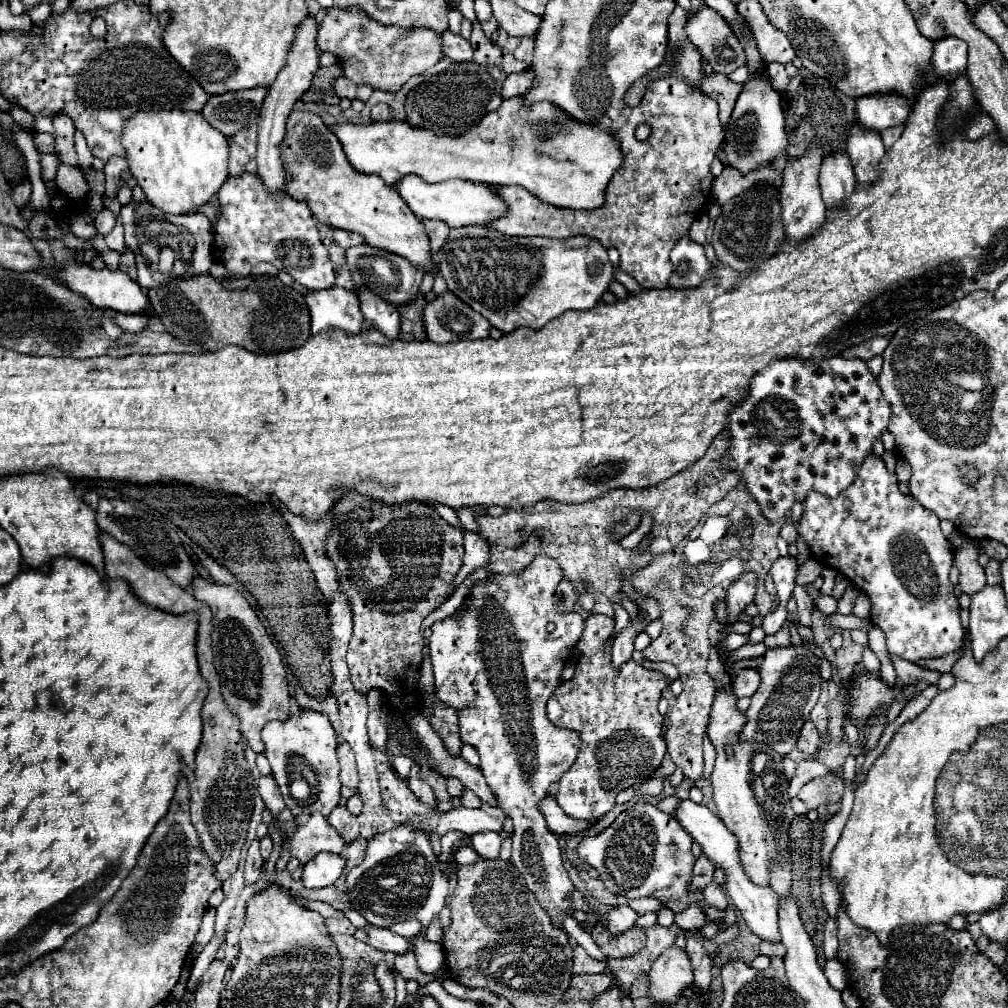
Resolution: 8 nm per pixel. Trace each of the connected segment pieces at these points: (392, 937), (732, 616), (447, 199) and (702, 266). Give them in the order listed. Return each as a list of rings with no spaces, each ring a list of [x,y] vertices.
[[[367,926],[365,930],[357,930],[355,932],[357,940],[367,942],[369,946],[381,950],[381,952],[393,952],[397,956],[403,956],[409,952],[411,942],[407,938],[401,938],[385,928],[377,928],[377,926]]]
[[[743,572],[741,578],[727,588],[725,596],[727,616],[729,616],[727,624],[735,624],[739,620],[743,610],[753,602],[755,592],[757,592],[757,576],[753,576],[753,572]]]
[[[405,176],[397,184],[397,192],[407,202],[407,206],[413,210],[415,216],[419,216],[421,220],[425,218],[441,220],[449,228],[491,224],[493,220],[505,216],[507,212],[507,204],[497,192],[489,190],[485,184],[473,184],[467,180],[445,180],[437,184],[427,184],[419,176]]]
[[[683,236],[673,246],[671,264],[673,264],[673,272],[669,284],[673,288],[693,288],[701,284],[711,266],[705,258],[703,246],[693,242],[689,236]]]

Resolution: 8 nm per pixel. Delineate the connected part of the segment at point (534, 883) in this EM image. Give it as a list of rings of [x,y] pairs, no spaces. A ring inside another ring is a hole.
[[[537,556],[529,568],[521,574],[495,574],[491,582],[483,580],[473,588],[473,594],[465,600],[469,608],[455,614],[443,622],[433,624],[433,634],[429,638],[429,658],[435,676],[435,696],[455,710],[459,710],[459,734],[461,740],[473,746],[481,756],[481,772],[487,784],[497,796],[499,808],[513,820],[513,866],[525,878],[527,888],[535,894],[541,908],[549,914],[551,924],[563,928],[563,920],[573,916],[575,908],[567,898],[573,894],[575,886],[567,876],[563,866],[561,848],[557,836],[549,832],[543,814],[537,804],[547,796],[547,790],[561,774],[571,768],[579,754],[581,738],[573,730],[557,728],[545,716],[545,706],[549,696],[561,684],[561,670],[575,648],[585,620],[577,612],[559,612],[553,604],[553,594],[561,582],[561,568],[555,560],[547,556]],[[553,622],[555,630],[549,632],[547,624]]]

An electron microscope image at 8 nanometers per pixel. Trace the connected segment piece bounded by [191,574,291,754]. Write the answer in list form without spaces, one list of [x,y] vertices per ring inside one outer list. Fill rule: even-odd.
[[[195,574],[191,580],[193,596],[211,606],[213,612],[213,654],[215,668],[221,678],[221,694],[227,706],[241,720],[241,734],[247,738],[249,746],[261,754],[265,744],[261,740],[261,730],[271,720],[289,718],[289,682],[285,676],[285,666],[279,650],[271,642],[263,622],[253,612],[251,604],[231,586],[219,584],[211,578]]]

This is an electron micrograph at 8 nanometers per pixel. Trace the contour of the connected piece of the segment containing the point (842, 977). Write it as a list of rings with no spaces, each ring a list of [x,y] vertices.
[[[827,960],[827,972],[825,972],[829,984],[835,988],[835,990],[845,990],[849,984],[847,984],[847,970],[843,964],[839,964],[837,960]]]

